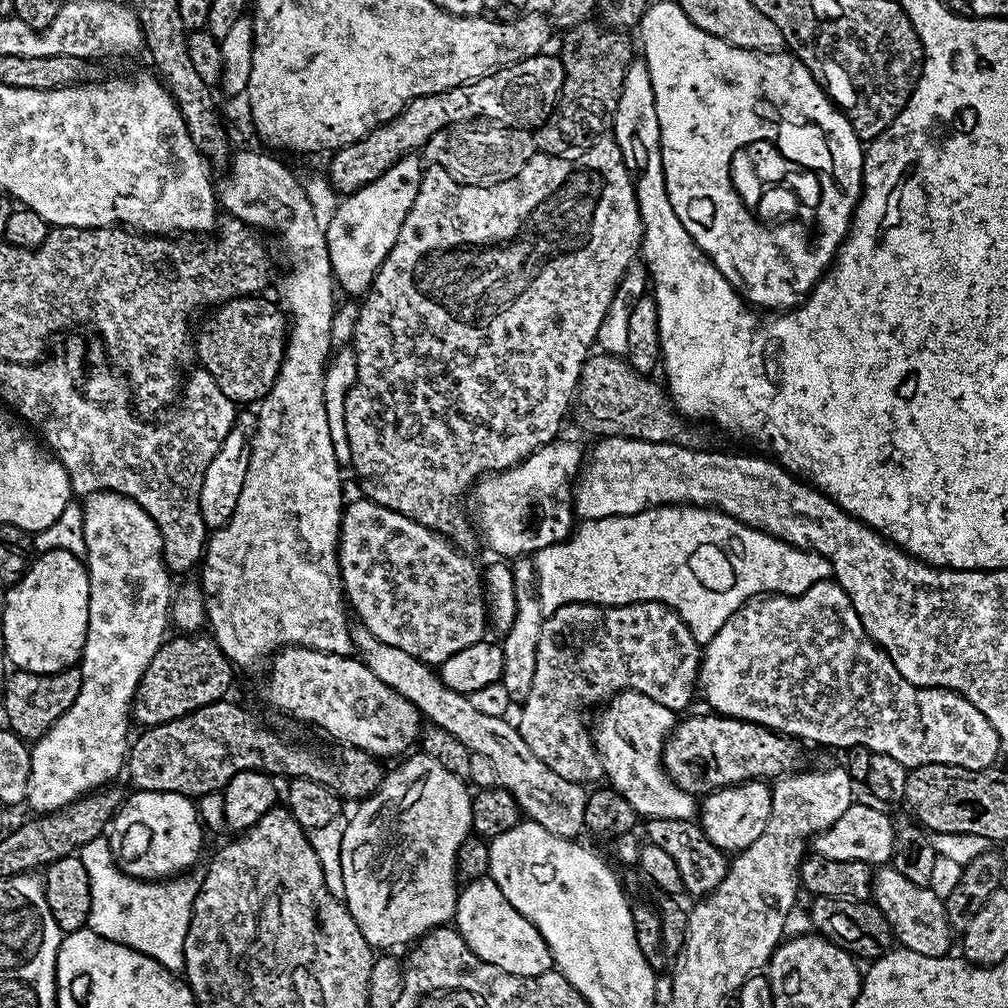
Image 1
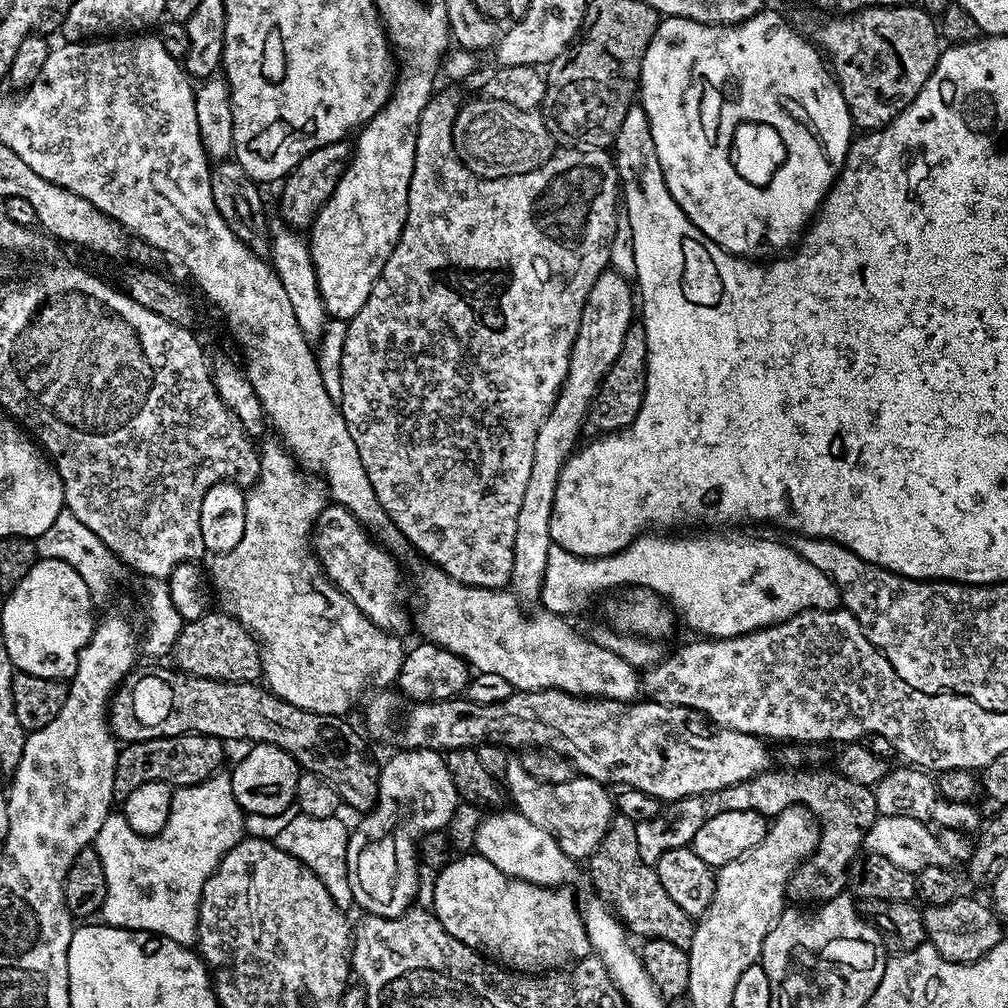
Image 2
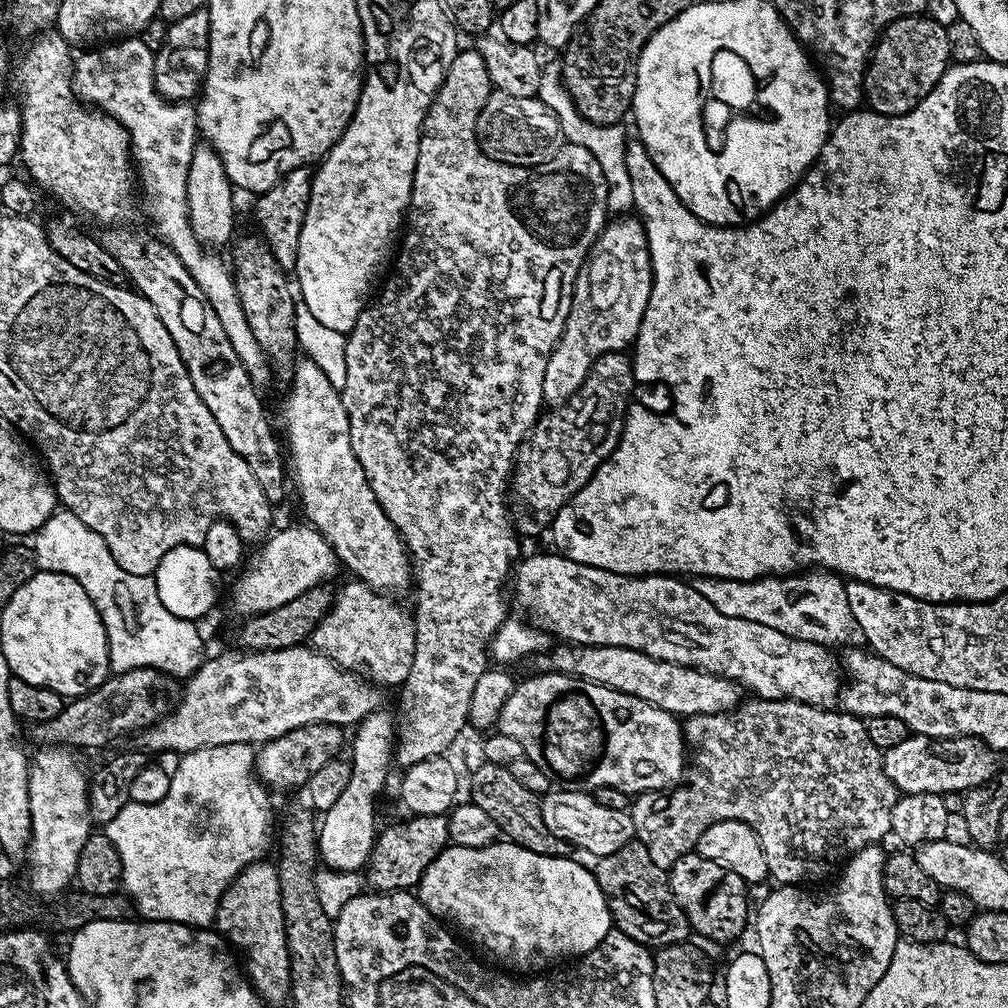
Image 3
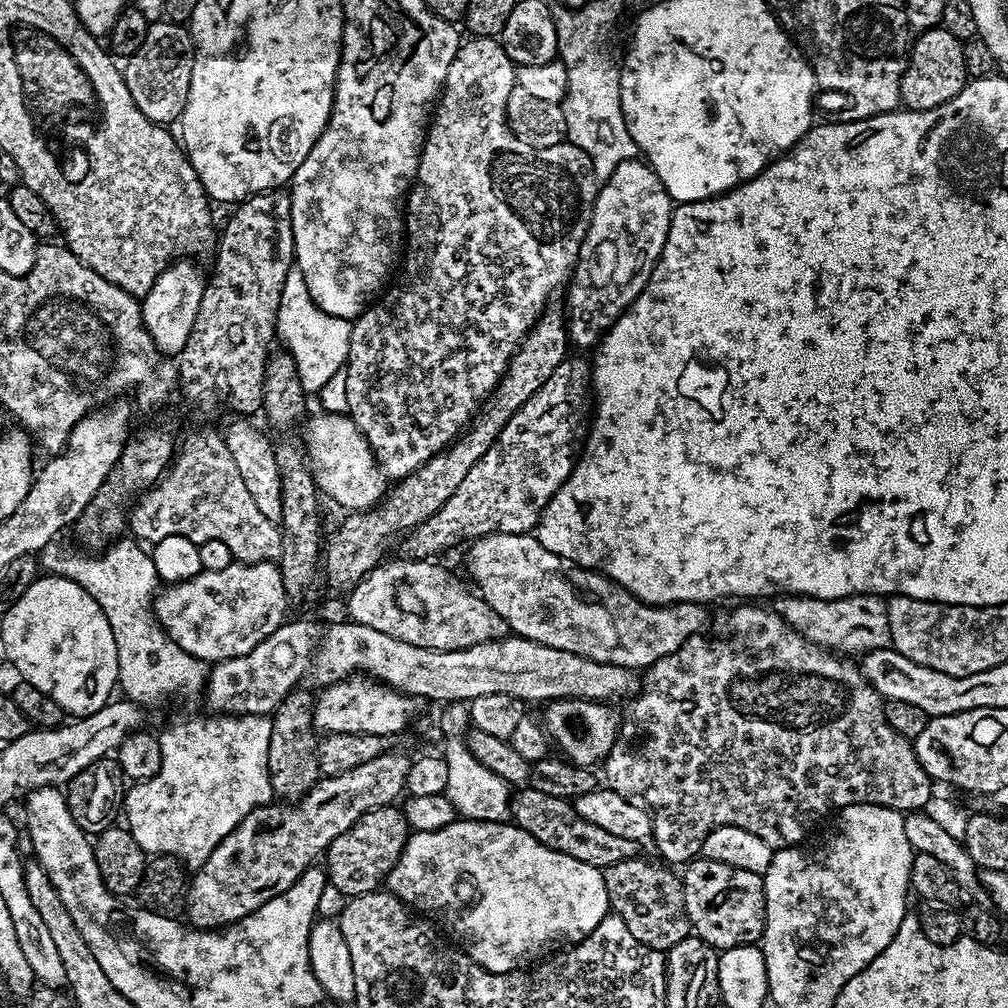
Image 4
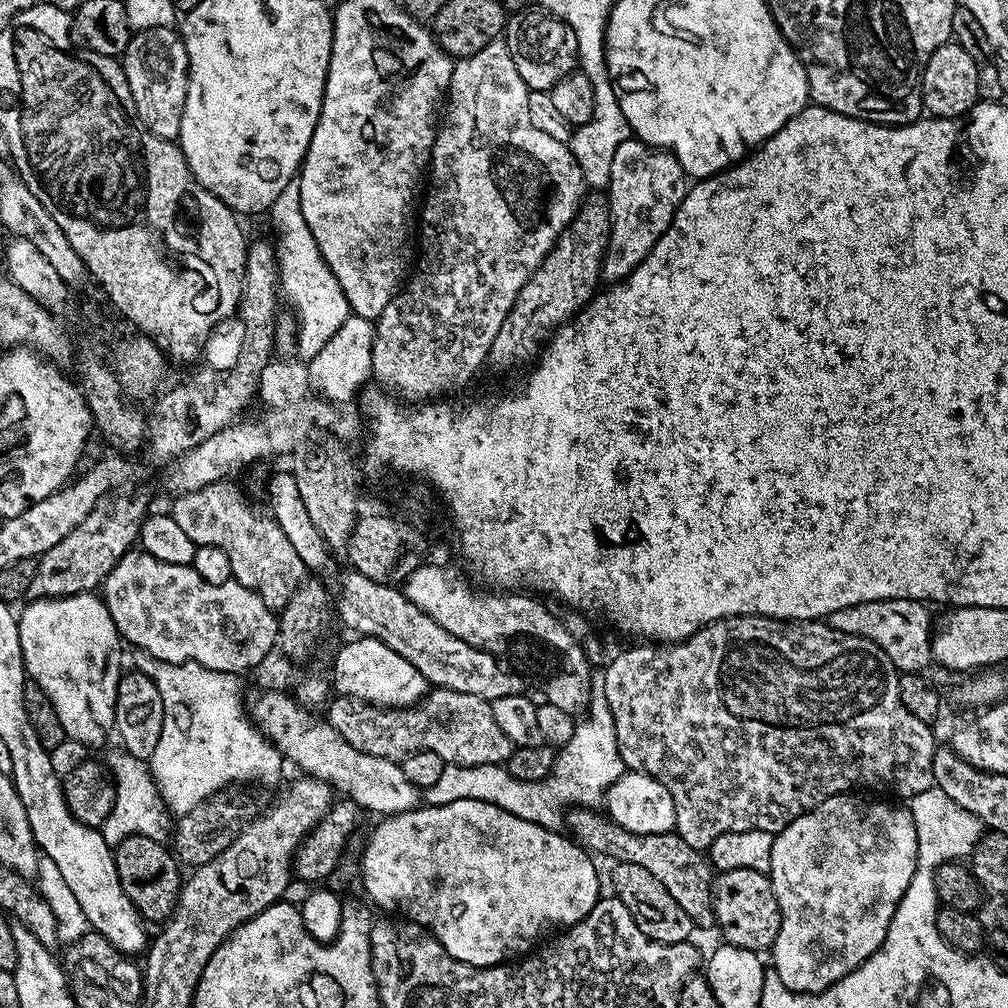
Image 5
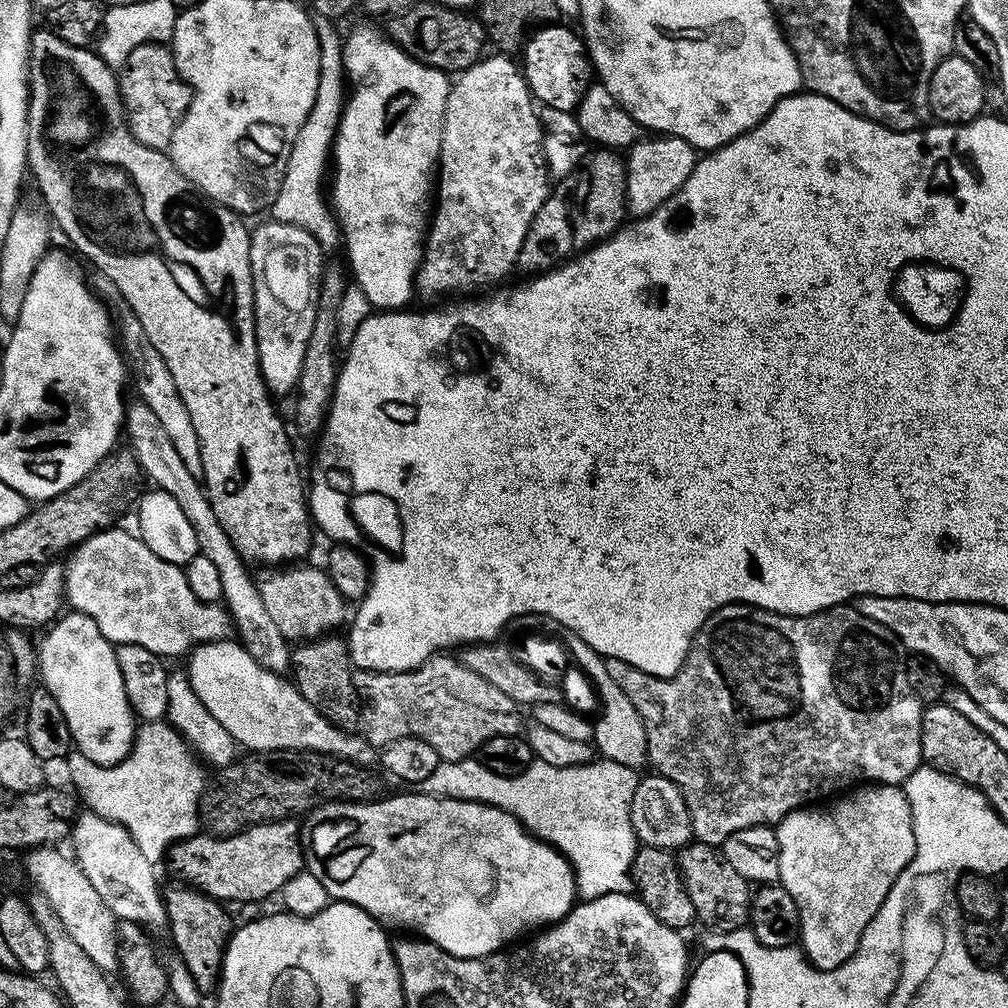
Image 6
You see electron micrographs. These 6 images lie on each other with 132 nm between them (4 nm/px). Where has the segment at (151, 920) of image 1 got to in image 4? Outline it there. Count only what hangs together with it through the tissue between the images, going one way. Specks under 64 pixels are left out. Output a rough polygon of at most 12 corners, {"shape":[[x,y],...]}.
{"shape":[[272,721],[159,733],[124,793],[140,849],[198,870],[273,799]]}

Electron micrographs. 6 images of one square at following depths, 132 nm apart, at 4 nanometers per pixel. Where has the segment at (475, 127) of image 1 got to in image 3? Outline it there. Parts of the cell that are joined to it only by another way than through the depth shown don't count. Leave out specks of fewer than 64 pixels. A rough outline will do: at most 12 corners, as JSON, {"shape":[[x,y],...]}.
{"shape":[[493,91],[476,119],[491,160],[545,164],[562,147],[536,96]]}

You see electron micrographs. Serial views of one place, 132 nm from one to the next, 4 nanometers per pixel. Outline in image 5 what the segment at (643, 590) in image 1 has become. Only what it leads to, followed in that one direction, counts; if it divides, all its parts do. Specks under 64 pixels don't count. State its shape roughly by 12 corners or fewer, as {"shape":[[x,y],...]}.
{"shape":[[918,600],[846,606],[834,630],[874,642],[901,673],[932,659],[934,616]]}

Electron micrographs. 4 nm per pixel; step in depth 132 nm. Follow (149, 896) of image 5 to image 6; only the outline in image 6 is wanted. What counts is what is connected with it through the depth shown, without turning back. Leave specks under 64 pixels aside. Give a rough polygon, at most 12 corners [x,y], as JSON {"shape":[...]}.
{"shape":[[163,889],[167,931],[194,982],[215,993],[234,923],[221,901]]}

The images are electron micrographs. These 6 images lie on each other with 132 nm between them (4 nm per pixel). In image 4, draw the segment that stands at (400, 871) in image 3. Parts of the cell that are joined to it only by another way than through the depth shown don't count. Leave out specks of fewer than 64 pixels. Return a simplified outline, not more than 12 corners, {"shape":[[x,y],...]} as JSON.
{"shape":[[370,810],[326,853],[327,883],[347,898],[394,870],[408,819]]}

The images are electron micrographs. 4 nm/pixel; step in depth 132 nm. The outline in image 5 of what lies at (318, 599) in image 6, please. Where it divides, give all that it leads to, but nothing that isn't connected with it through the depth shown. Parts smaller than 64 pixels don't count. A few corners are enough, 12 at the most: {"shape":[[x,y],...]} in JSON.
{"shape":[[231,479],[182,493],[170,515],[218,546],[232,579],[283,610],[309,575],[271,515]]}

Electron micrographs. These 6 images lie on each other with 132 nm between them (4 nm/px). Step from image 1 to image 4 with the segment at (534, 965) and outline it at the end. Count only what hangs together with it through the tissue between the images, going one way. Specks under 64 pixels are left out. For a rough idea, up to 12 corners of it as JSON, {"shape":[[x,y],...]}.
{"shape":[[514,822],[412,832],[386,888],[488,972],[610,912]]}

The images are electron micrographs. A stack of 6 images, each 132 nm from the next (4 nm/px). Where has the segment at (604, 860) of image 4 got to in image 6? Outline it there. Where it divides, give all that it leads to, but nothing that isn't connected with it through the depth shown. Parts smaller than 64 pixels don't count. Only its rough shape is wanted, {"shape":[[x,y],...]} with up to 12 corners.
{"shape":[[689,842],[678,863],[699,923],[749,923],[753,889],[717,845]]}

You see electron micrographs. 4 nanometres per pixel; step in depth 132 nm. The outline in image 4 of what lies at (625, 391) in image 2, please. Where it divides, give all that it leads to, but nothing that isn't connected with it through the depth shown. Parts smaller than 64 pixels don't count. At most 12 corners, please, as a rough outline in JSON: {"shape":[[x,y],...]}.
{"shape":[[574,356],[511,416],[407,559],[531,533],[587,435]]}

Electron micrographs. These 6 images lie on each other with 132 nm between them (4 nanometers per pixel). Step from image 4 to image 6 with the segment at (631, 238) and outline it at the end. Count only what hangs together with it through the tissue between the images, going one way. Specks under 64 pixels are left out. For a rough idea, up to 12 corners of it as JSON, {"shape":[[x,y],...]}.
{"shape":[[677,136],[626,152],[626,208],[649,216],[690,178],[698,149]]}

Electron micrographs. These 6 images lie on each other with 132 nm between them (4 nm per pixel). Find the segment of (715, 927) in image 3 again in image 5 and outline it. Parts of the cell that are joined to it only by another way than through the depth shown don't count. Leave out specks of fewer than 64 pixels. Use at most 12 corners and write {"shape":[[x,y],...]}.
{"shape":[[756,870],[713,879],[725,943],[762,954],[782,916],[771,877]]}

